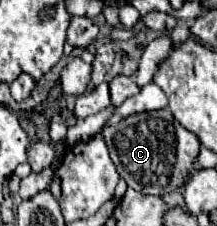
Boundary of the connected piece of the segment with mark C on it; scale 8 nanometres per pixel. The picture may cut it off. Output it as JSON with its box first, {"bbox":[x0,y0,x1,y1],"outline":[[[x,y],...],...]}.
{"bbox":[101,109,199,195],"outline":[[[159,109],[151,113],[137,113],[135,117],[123,119],[119,125],[105,127],[101,131],[111,159],[119,175],[127,185],[139,193],[147,195],[167,195],[175,193],[189,181],[193,173],[195,157],[199,155],[199,139],[187,131],[169,109]]]}

